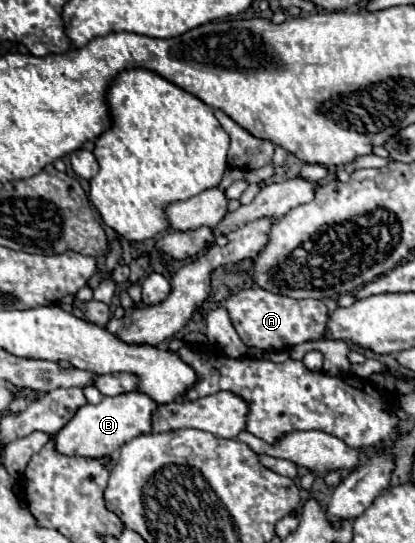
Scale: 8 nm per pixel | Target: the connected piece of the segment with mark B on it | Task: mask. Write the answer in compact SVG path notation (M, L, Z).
M129 391L115 397L103 397L97 405L83 405L75 417L55 435L57 451L63 455L81 455L81 457L105 457L117 451L121 445L131 441L141 433L149 433L153 411L157 403L149 399L149 395L141 391Z

